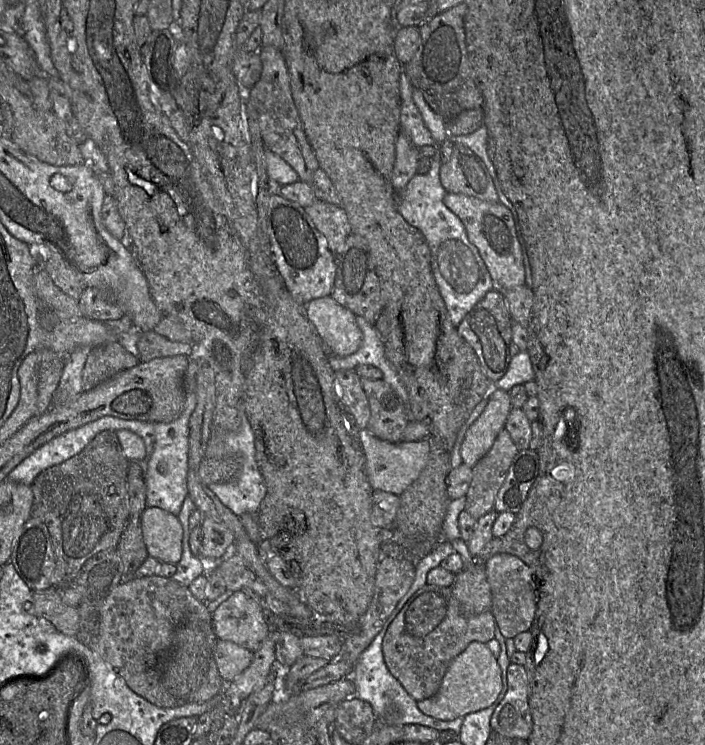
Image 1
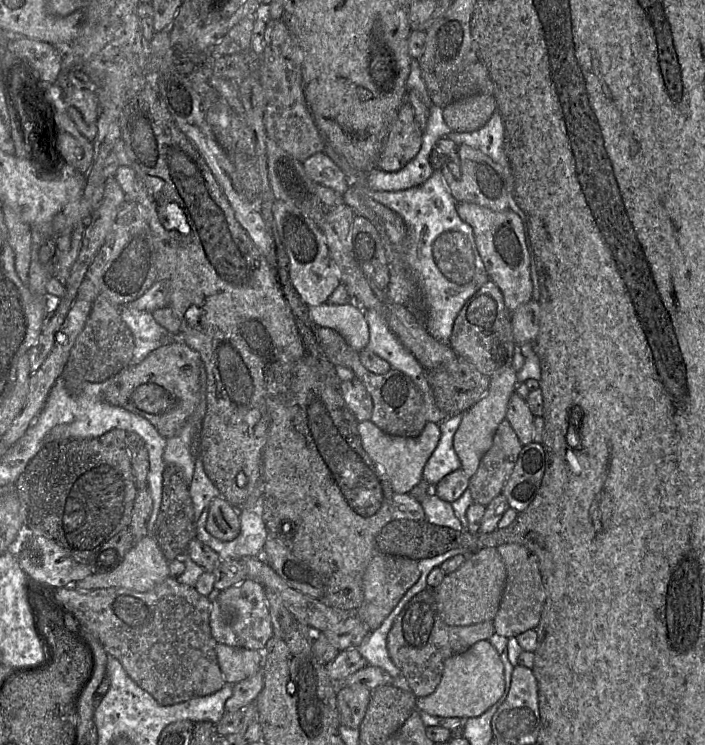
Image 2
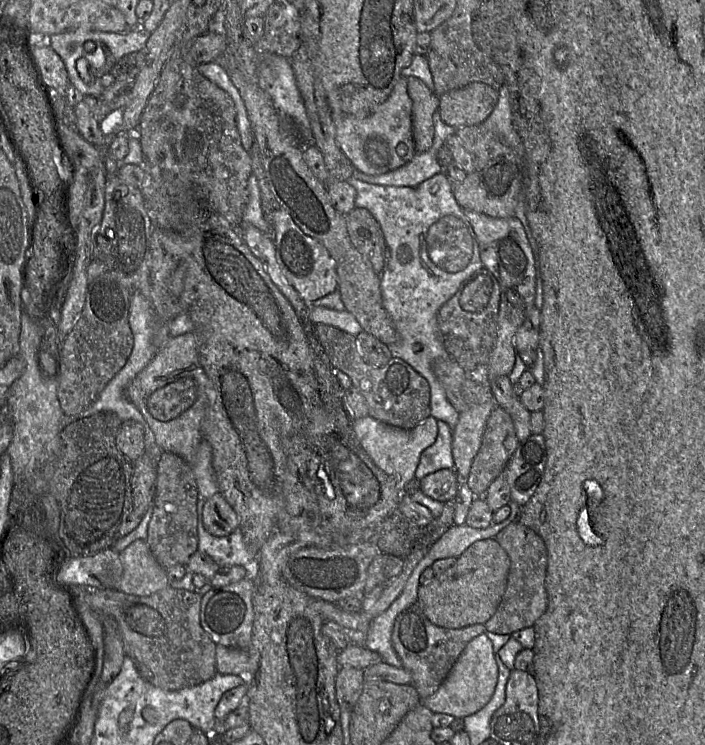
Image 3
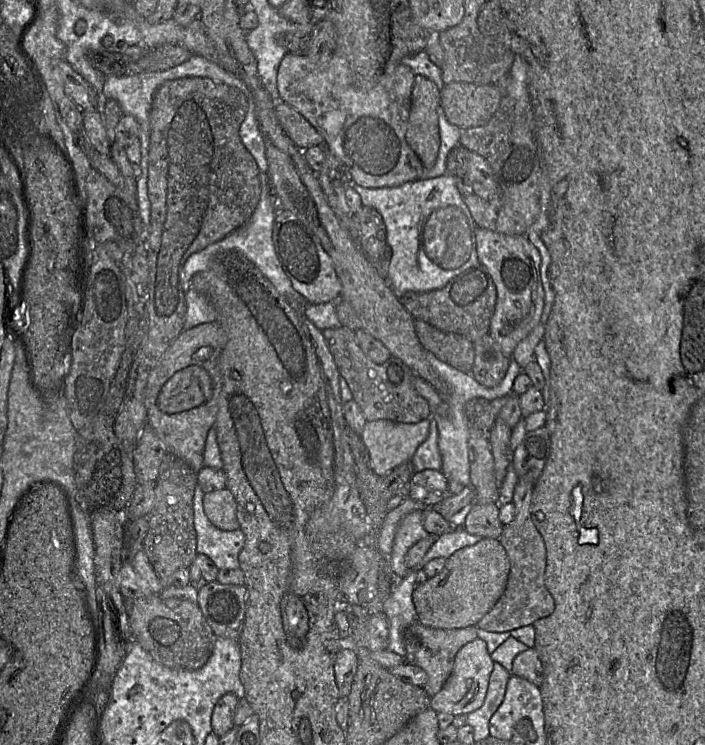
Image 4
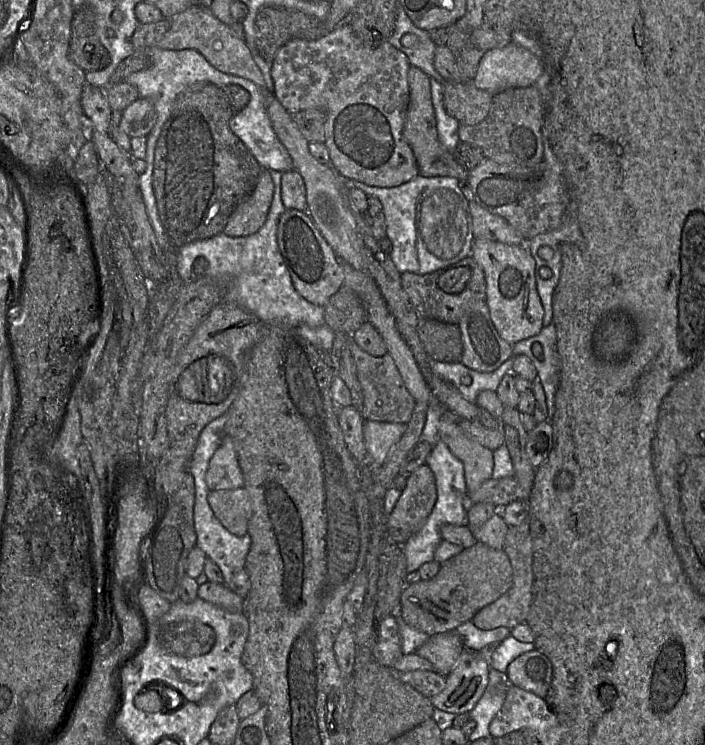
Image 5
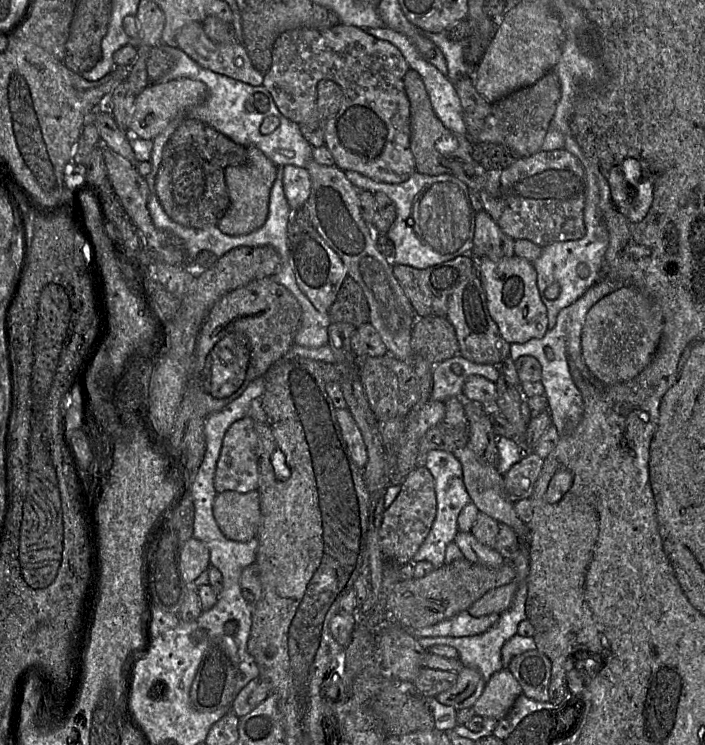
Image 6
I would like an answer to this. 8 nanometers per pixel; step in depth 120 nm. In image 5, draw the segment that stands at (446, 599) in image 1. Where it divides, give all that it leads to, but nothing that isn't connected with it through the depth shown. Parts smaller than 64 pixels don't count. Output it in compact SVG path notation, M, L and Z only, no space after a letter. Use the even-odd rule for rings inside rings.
M448 631L430 636L416 653L430 661L436 672L447 677L464 649L462 637L455 631Z

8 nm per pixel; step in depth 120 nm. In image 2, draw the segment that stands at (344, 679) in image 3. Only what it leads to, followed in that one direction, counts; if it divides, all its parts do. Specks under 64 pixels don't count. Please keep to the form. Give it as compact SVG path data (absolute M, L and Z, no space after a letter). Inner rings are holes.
M362 685L345 686L337 692L340 724L359 729L365 716L372 691Z

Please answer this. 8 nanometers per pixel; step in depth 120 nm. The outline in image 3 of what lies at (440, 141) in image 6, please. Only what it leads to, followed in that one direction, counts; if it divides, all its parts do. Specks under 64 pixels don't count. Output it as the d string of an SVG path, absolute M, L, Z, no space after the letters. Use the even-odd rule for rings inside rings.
M407 78L407 91L412 101L412 131L416 152L425 152L433 144L433 114L438 110L440 97L419 78Z

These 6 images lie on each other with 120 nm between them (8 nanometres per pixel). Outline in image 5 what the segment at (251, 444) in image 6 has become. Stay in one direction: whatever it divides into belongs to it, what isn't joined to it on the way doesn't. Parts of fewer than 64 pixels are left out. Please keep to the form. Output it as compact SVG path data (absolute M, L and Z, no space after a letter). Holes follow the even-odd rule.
M223 435L209 462L206 483L210 491L244 487L244 477L233 441Z

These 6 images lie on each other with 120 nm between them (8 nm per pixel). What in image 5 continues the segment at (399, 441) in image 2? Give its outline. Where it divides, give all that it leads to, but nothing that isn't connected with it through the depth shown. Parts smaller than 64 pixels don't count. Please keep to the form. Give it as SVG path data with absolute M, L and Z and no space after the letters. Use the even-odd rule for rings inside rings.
M365 420L364 443L373 466L382 464L391 448L399 441L406 424Z

